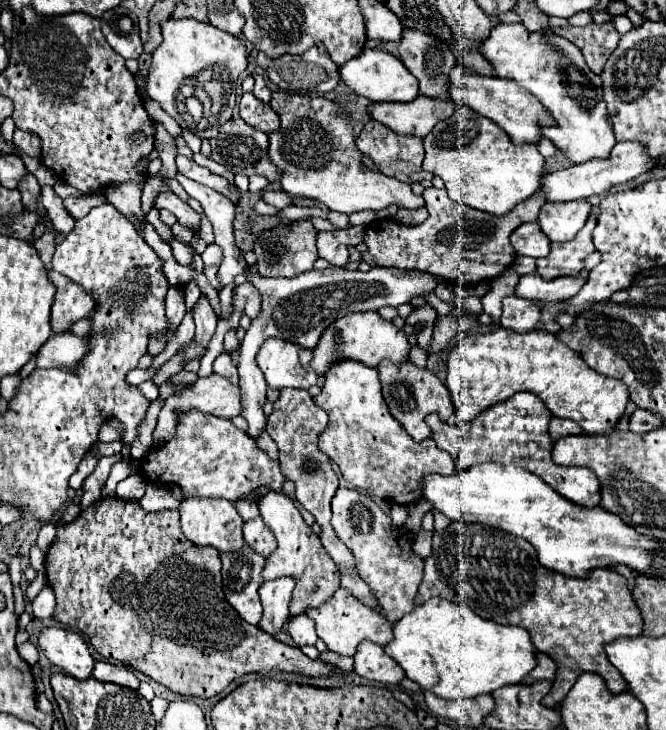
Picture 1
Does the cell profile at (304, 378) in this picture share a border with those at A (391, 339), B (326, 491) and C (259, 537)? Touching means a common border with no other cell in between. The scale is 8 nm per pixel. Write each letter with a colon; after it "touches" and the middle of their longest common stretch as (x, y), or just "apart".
A: touches (312, 367)
B: touches (293, 388)
C: apart

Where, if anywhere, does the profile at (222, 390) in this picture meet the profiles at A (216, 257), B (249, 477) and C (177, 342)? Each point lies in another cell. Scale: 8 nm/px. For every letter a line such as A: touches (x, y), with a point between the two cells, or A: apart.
A: apart
B: touches (187, 412)
C: apart

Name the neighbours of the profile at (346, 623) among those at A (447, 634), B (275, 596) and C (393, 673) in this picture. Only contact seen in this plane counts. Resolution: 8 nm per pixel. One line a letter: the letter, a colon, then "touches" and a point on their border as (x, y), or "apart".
A: touches (392, 635)
B: apart
C: touches (367, 640)

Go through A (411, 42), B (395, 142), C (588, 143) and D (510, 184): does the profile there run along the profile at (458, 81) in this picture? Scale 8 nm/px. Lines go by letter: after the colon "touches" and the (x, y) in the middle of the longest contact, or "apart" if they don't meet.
A: touches (449, 84)
B: apart
C: touches (533, 98)
D: touches (498, 125)

